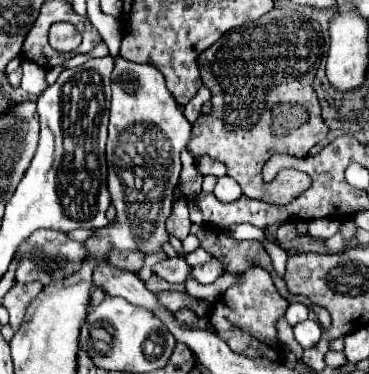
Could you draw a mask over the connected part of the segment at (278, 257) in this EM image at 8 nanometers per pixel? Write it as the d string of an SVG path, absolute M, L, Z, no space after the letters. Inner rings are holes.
M266 241L264 245L266 245L266 251L268 251L268 255L272 257L274 271L278 273L278 277L282 277L282 275L284 275L286 261L288 261L288 255L286 255L286 251L284 251L284 249L280 249L280 247L278 247L276 243L272 243L272 241Z

